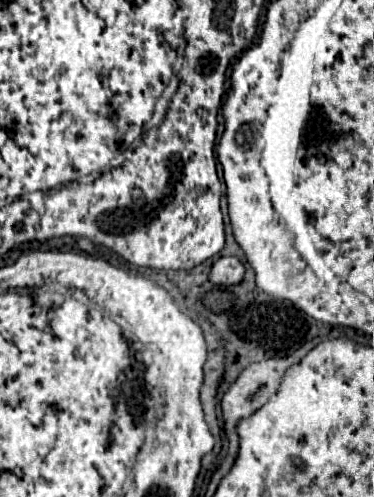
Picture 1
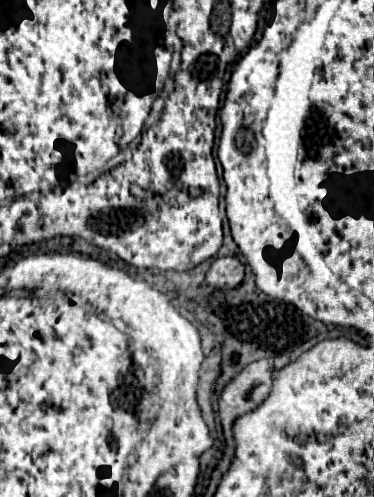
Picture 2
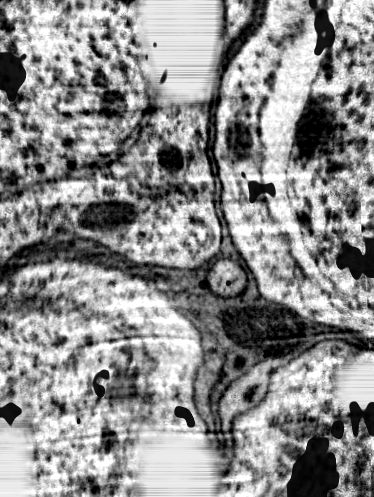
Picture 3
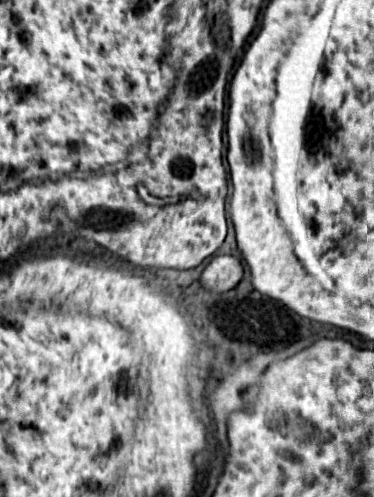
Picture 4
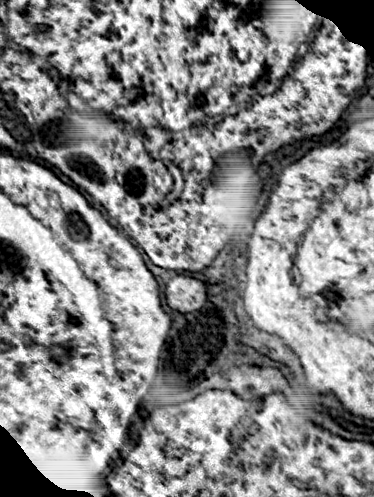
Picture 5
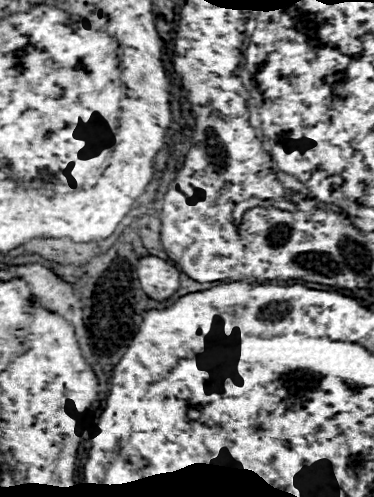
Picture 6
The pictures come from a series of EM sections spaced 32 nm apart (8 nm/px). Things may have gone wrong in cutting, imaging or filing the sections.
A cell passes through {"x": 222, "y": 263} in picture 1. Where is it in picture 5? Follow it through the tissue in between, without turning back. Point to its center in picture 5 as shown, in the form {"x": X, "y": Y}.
{"x": 184, "y": 295}

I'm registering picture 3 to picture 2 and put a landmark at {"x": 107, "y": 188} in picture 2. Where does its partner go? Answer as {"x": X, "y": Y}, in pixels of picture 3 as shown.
{"x": 106, "y": 183}

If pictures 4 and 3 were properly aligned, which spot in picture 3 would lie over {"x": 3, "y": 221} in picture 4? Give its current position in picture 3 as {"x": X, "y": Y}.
{"x": 4, "y": 226}

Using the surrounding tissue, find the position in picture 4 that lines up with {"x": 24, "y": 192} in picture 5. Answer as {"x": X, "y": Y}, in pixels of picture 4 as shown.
{"x": 263, "y": 90}

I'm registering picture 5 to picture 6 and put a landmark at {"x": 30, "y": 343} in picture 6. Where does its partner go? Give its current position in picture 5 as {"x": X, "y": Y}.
{"x": 232, "y": 425}

